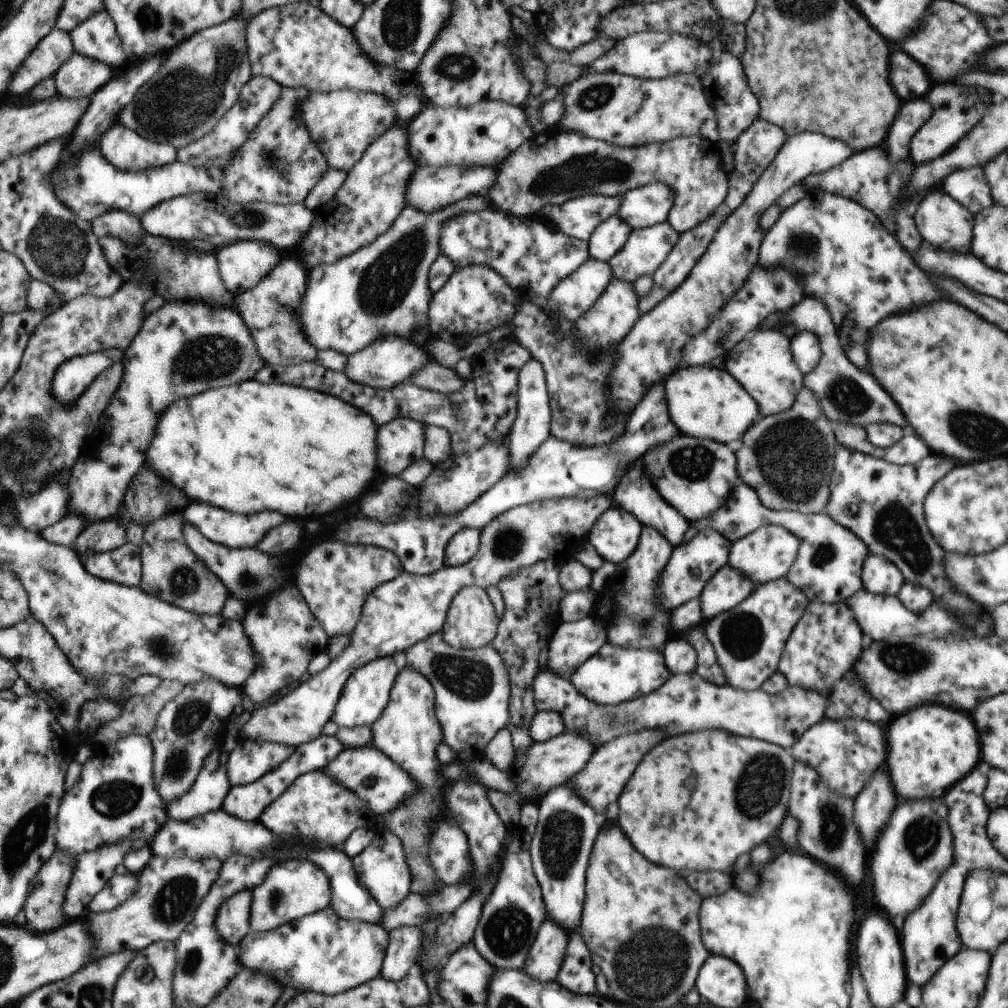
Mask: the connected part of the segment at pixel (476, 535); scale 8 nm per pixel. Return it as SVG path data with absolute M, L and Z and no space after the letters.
M468 527L452 535L445 552L445 566L457 567L466 564L478 552L481 530Z

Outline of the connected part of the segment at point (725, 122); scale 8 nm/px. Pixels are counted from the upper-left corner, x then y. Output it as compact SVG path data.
M716 52L716 58L712 58L712 66L708 74L702 76L704 92L708 94L716 116L718 116L718 132L722 140L736 140L756 118L758 118L758 100L752 94L752 90L746 84L744 68L738 58L734 58L730 52Z

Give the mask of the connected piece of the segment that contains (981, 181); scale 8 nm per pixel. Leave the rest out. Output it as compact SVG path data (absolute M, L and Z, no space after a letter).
M982 168L952 172L950 176L944 178L942 188L944 192L952 194L956 202L966 206L972 214L976 214L994 204L984 174Z

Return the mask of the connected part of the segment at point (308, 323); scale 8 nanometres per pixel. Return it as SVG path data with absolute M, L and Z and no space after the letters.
M480 196L464 198L438 214L422 214L406 206L392 228L372 246L350 254L332 266L310 270L308 288L297 312L306 338L318 351L336 349L347 355L361 351L386 334L406 338L414 344L413 331L417 327L430 332L428 310L432 292L428 288L428 270L440 254L438 236L442 222L452 214L484 208L488 208L488 202Z

